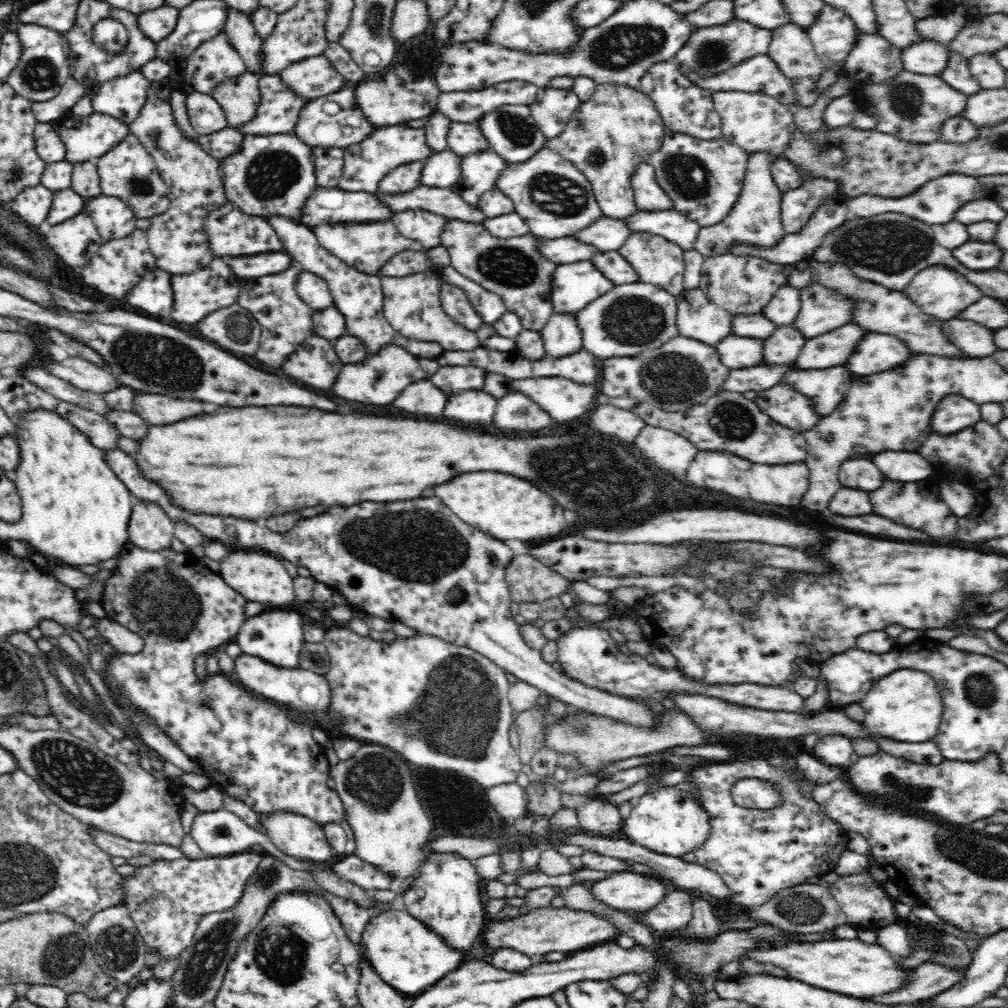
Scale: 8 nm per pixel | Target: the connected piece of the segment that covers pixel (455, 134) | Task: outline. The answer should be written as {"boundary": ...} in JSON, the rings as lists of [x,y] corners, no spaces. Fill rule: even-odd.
{"boundary":[[[452,122],[448,130],[447,145],[452,152],[461,157],[490,149],[478,122]]]}

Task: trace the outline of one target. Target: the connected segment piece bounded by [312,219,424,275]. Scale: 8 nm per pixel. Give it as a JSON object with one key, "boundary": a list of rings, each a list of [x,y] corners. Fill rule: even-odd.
{"boundary":[[[391,221],[382,222],[340,222],[341,224],[324,224],[312,228],[319,244],[329,250],[334,256],[343,260],[347,265],[369,275],[378,275],[378,270],[395,254],[403,250],[424,250],[423,246],[414,240],[405,238],[398,232],[396,225]]]}

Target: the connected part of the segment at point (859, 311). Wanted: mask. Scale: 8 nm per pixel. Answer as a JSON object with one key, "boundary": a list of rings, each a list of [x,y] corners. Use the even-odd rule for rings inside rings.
{"boundary":[[[804,258],[800,262],[786,265],[786,269],[788,269],[788,282],[786,282],[788,286],[800,290],[811,282],[817,282],[828,289],[836,289],[845,298],[851,298],[853,302],[857,302],[854,306],[854,314],[852,314],[852,323],[868,329],[868,332],[894,334],[900,340],[904,340],[912,352],[920,352],[920,354],[944,356],[944,358],[969,357],[966,353],[958,351],[956,344],[946,338],[942,330],[942,322],[933,316],[924,314],[904,291],[890,290],[875,282],[858,278],[850,268],[840,262],[818,262],[814,258]]]}

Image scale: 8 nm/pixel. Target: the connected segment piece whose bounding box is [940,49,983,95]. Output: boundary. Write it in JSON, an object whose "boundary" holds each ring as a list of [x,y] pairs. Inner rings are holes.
{"boundary":[[[948,49],[948,66],[942,70],[940,77],[952,88],[967,95],[976,94],[983,88],[970,73],[968,59]]]}

